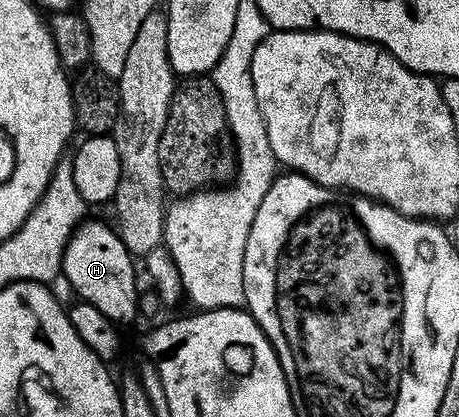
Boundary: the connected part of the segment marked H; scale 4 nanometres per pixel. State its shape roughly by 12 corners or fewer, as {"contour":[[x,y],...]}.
{"contour":[[91,219],[62,277],[114,323],[138,313],[134,254]]}

